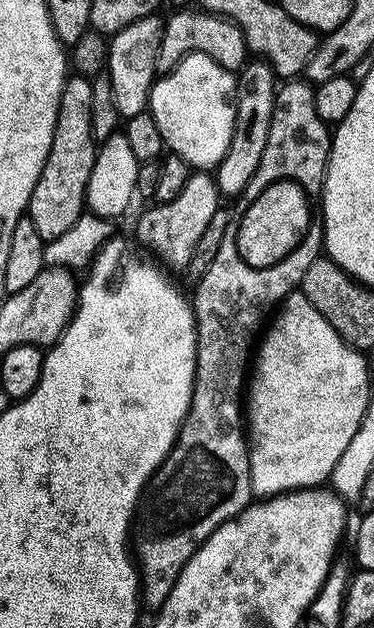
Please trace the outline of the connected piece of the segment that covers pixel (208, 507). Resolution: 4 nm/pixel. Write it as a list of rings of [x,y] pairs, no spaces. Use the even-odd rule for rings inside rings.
[[[238,223],[228,224],[211,267],[199,282],[199,291],[193,294],[195,320],[199,327],[199,351],[195,369],[195,391],[191,410],[179,433],[179,441],[171,449],[165,464],[159,468],[143,491],[137,511],[137,529],[133,534],[133,554],[141,579],[141,602],[154,612],[162,611],[169,600],[181,572],[193,556],[225,524],[241,516],[252,505],[251,449],[249,434],[245,429],[245,383],[249,378],[249,363],[255,338],[267,316],[288,295],[303,283],[305,272],[322,259],[326,247],[326,231],[321,226],[312,227],[299,248],[284,261],[265,270],[249,266],[240,256],[237,244]]]

